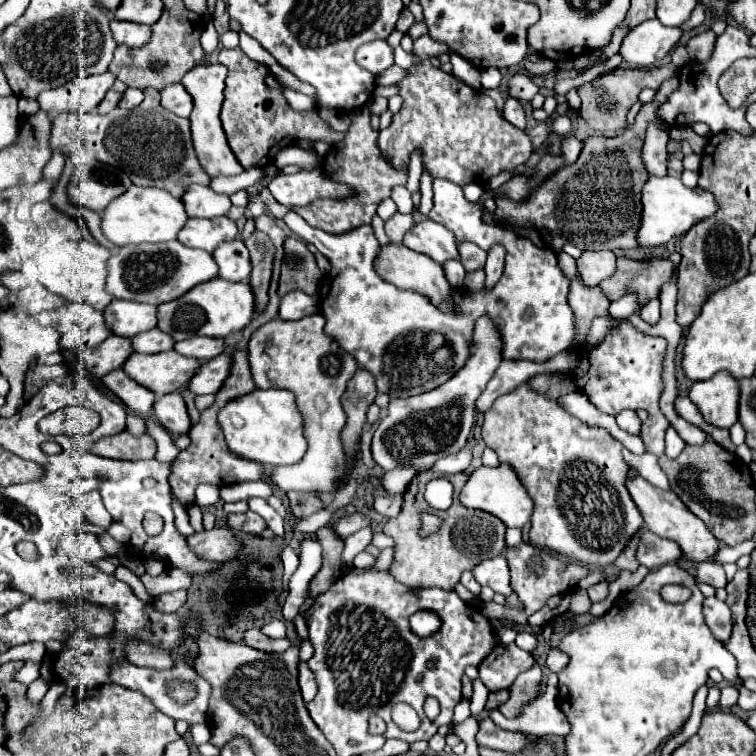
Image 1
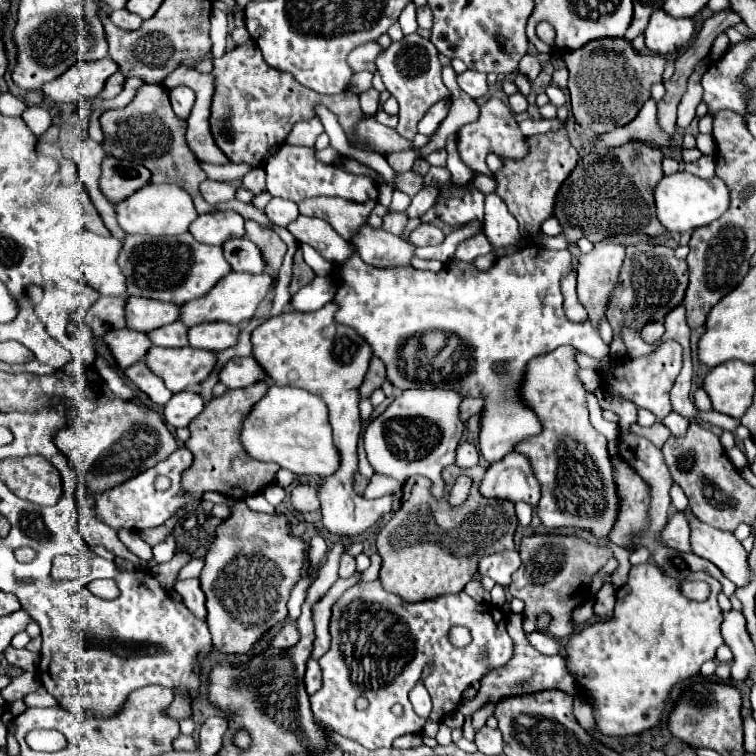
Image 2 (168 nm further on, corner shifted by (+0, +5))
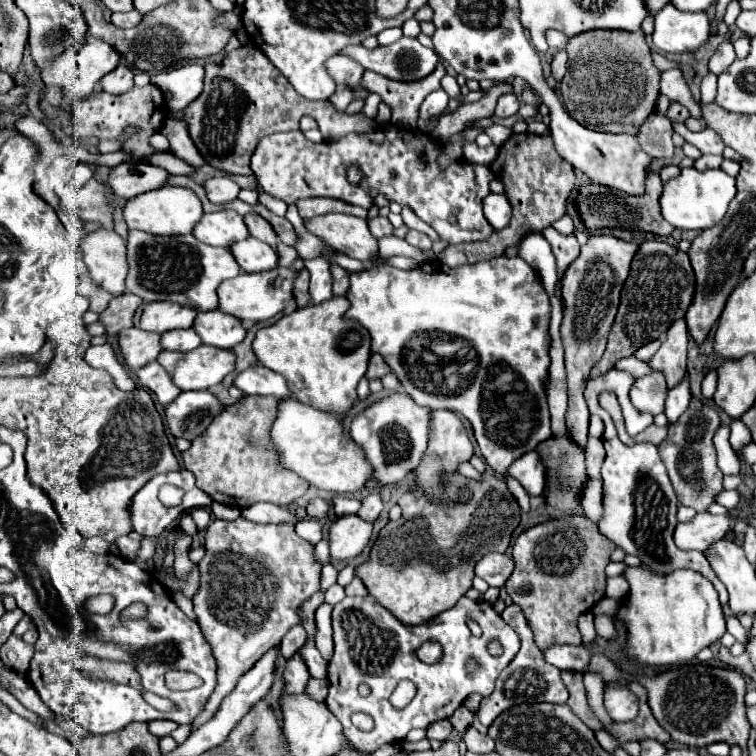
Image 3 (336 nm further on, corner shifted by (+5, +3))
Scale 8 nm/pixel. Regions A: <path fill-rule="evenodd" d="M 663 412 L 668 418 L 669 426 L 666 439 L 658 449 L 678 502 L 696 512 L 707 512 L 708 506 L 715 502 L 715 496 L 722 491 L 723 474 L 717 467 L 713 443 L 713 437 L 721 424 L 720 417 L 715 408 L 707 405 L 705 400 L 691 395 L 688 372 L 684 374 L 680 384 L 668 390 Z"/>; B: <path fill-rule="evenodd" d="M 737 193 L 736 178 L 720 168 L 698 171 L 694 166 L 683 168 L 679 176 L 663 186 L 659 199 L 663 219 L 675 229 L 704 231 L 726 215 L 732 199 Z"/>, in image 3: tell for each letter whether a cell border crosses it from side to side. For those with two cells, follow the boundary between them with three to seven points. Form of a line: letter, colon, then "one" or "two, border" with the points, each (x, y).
A: two, border (692, 395), (689, 398), (689, 403), (675, 421), (669, 423)
B: one

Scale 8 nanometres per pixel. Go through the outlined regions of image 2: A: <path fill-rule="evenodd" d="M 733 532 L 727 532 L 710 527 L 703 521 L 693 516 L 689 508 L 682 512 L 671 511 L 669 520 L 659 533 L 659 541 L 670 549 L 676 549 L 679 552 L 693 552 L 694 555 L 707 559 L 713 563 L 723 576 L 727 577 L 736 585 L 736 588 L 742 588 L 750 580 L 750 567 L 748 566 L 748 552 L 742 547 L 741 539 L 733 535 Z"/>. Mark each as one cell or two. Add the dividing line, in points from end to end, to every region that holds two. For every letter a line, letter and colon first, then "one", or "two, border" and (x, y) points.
A: two, border (681, 512), (689, 522), (689, 546), (691, 551)

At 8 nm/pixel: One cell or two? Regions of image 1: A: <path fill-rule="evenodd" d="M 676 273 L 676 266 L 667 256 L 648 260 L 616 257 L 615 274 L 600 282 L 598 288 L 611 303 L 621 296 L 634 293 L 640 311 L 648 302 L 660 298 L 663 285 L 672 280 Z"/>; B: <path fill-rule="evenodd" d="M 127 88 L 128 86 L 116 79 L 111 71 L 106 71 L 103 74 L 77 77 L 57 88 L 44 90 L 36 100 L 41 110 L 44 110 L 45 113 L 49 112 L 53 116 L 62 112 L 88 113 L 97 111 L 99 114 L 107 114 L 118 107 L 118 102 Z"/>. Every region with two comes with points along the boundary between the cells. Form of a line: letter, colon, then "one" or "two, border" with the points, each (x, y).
A: one
B: two, border (116, 79), (96, 106), (96, 110)

